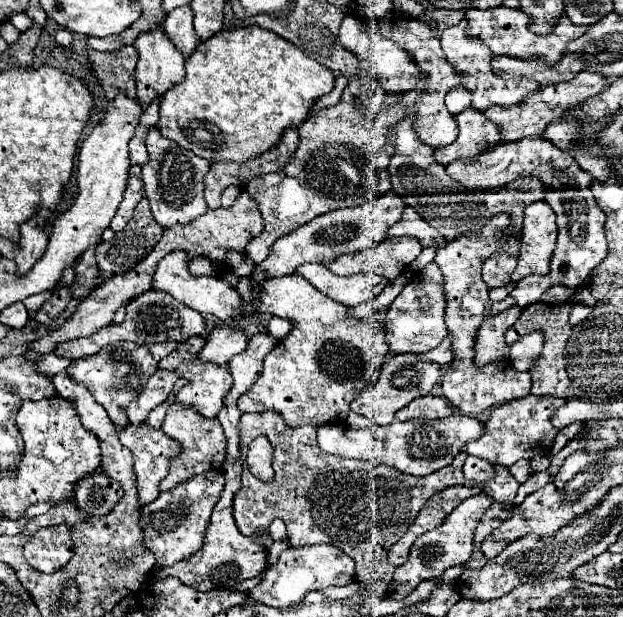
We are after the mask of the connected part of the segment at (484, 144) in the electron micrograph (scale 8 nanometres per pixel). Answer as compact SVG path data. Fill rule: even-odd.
M463 110L455 116L455 122L459 126L459 138L451 146L435 150L435 160L439 164L447 166L459 158L473 158L499 144L499 128L479 114L479 110Z

